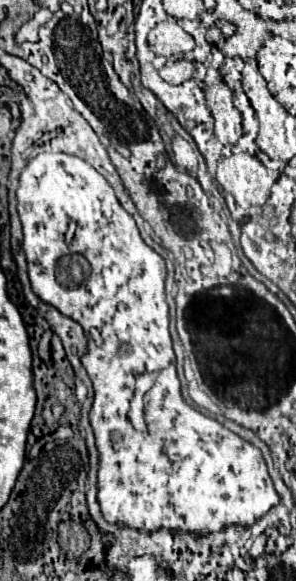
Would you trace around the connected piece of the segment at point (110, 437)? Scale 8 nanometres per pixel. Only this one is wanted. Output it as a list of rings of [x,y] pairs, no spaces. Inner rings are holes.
[[[40,153],[22,171],[16,197],[24,227],[22,245],[28,259],[28,275],[34,293],[42,301],[54,305],[62,315],[78,321],[84,331],[96,327],[104,339],[102,347],[90,343],[90,353],[82,357],[82,363],[94,383],[90,423],[100,451],[98,501],[106,521],[146,531],[170,527],[204,533],[220,531],[232,523],[252,525],[256,519],[268,513],[270,507],[280,503],[280,497],[274,491],[260,449],[228,431],[218,421],[186,405],[182,399],[180,379],[176,375],[176,357],[168,333],[164,259],[142,241],[134,219],[118,203],[108,181],[80,157],[64,153]],[[71,221],[78,223],[78,229],[70,243],[66,243],[64,231]],[[134,371],[158,373],[154,385],[144,395],[144,417],[148,423],[146,433],[132,429],[126,417],[130,399],[134,395]]]

